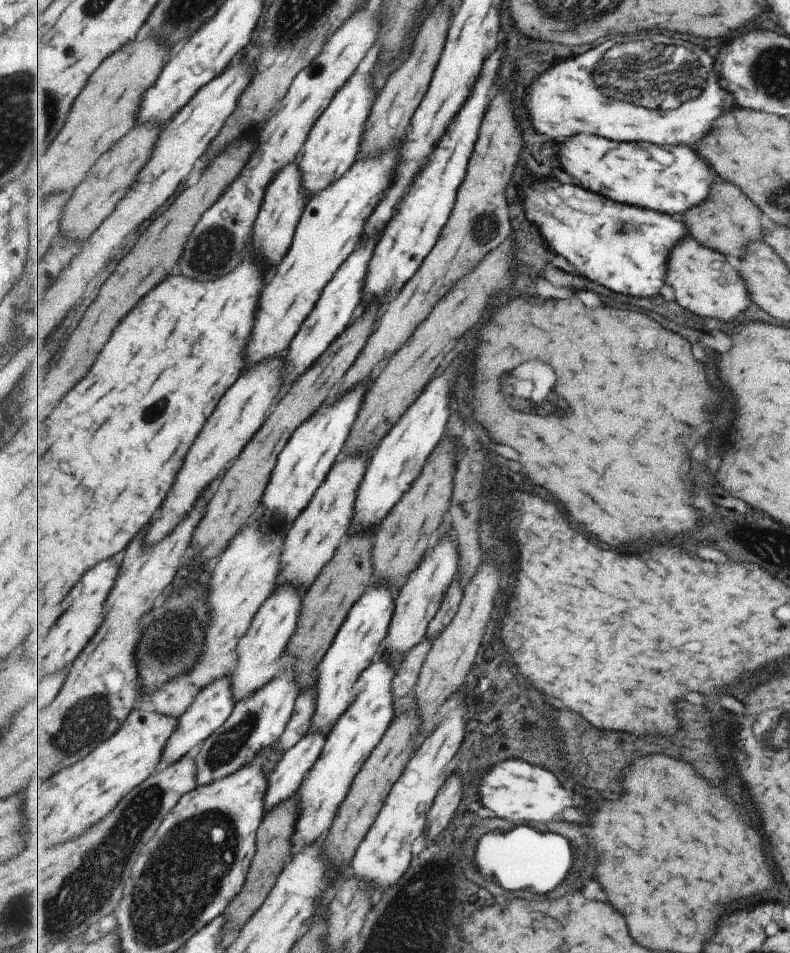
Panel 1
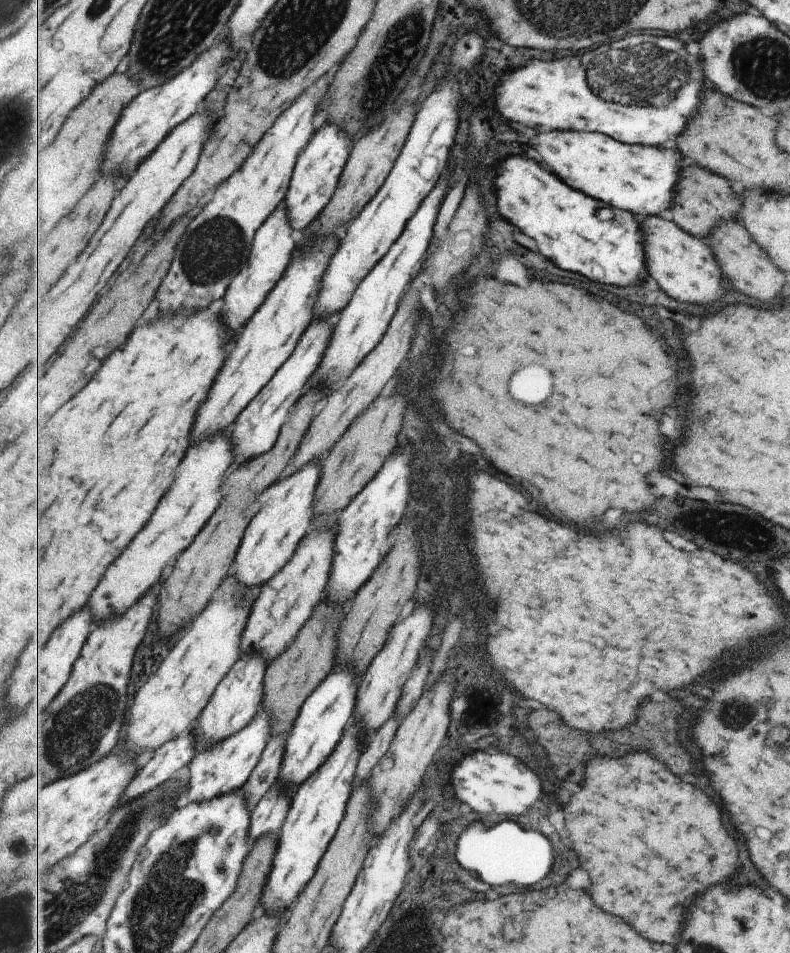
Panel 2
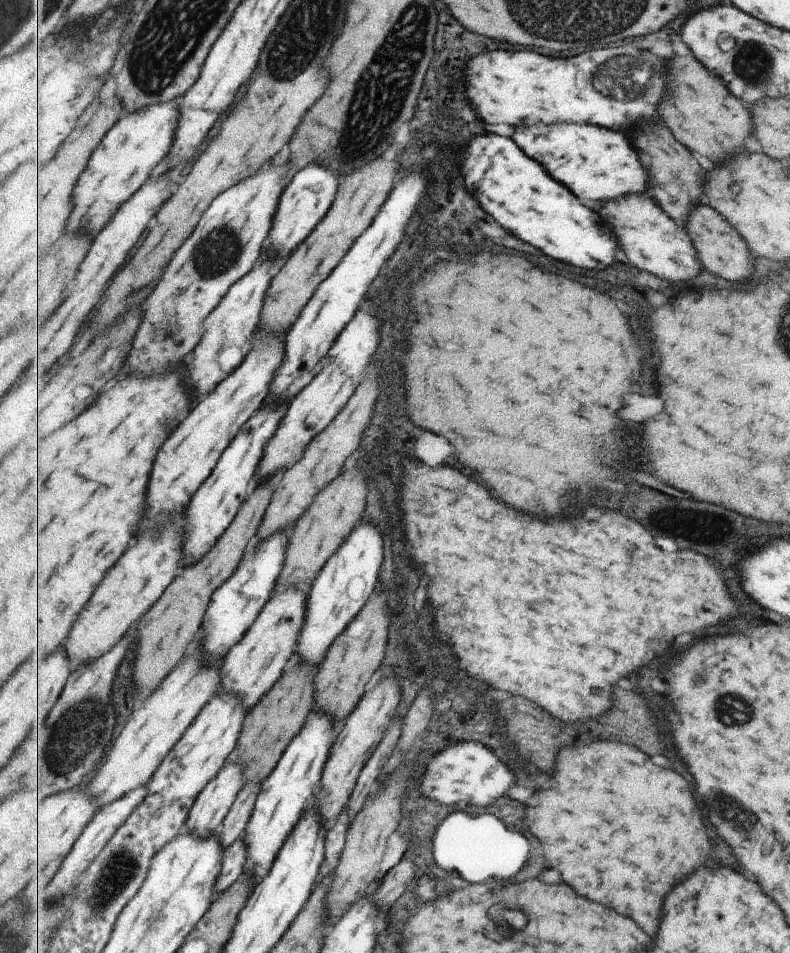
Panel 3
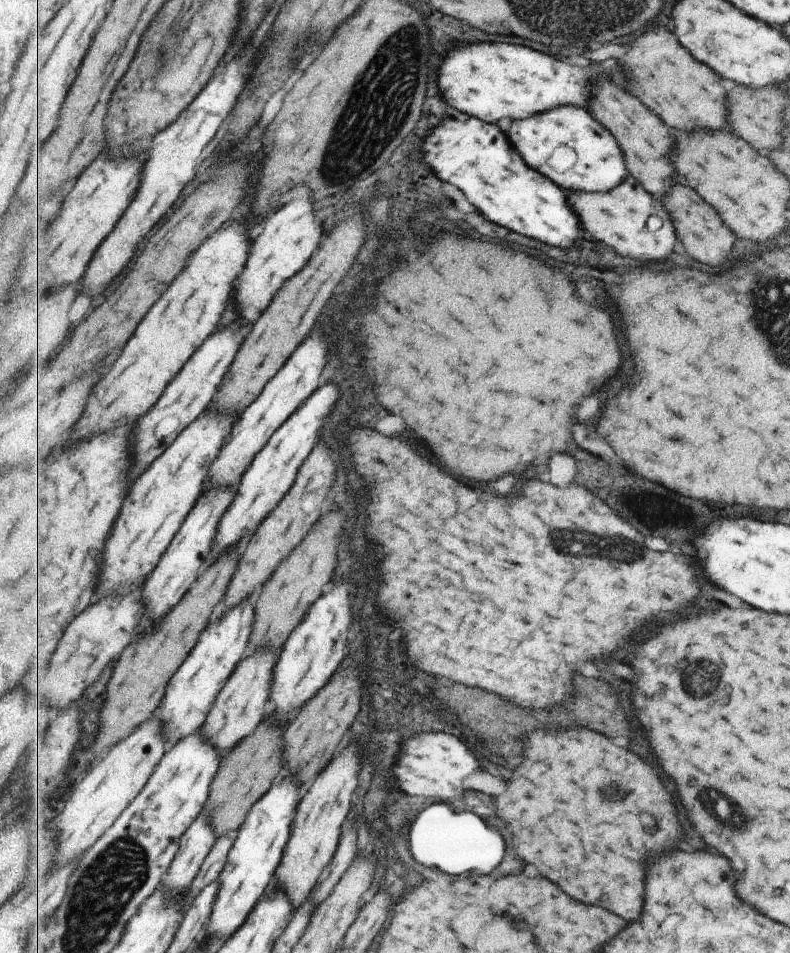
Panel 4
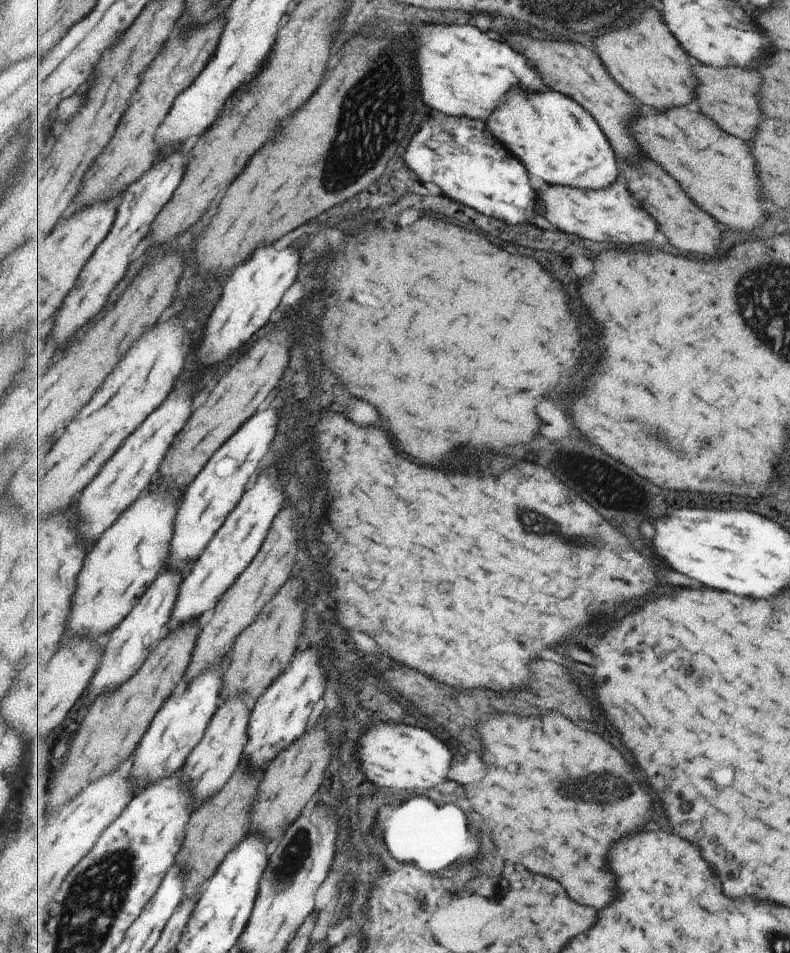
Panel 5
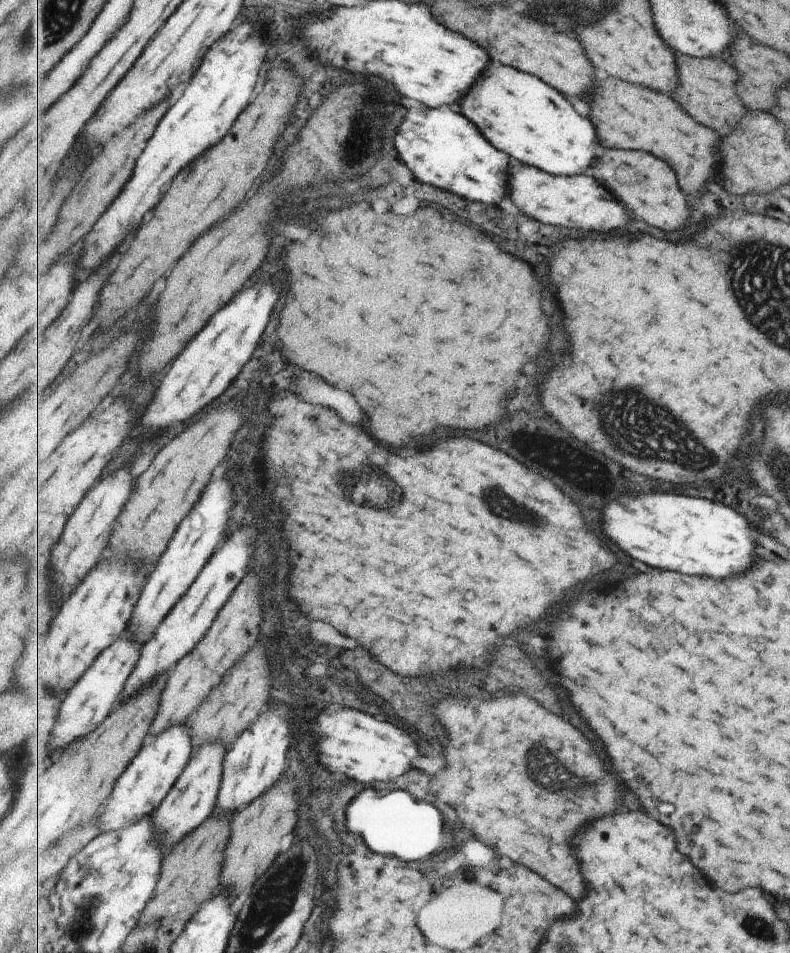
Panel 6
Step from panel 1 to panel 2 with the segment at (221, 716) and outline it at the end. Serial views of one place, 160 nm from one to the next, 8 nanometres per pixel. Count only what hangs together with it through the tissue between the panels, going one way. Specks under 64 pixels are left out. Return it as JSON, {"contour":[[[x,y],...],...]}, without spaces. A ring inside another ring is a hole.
{"contour":[[[180,736],[163,745],[153,757],[147,759],[137,777],[130,782],[129,788],[122,794],[119,805],[123,807],[133,799],[158,789],[174,774],[187,766],[197,756],[196,737]]]}

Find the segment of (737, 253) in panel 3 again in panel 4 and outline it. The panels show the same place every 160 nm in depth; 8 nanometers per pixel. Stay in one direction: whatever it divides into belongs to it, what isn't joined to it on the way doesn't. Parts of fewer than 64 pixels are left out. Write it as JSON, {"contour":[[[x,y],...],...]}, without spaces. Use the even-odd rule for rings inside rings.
{"contour":[[[675,186],[669,190],[669,194],[662,197],[667,206],[671,220],[675,222],[675,230],[678,240],[685,252],[689,252],[693,258],[697,258],[703,264],[719,266],[731,256],[731,248],[735,246],[737,235],[719,218],[713,206],[709,206],[693,188],[687,186]]]}

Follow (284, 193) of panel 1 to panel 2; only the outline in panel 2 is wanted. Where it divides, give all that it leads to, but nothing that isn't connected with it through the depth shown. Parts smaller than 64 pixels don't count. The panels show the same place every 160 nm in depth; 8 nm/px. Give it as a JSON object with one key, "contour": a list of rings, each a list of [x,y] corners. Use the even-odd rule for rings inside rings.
{"contour":[[[277,210],[263,226],[258,230],[255,238],[255,250],[251,254],[251,262],[247,268],[243,268],[243,274],[235,278],[231,284],[231,290],[227,290],[227,298],[223,304],[223,310],[227,310],[227,326],[231,326],[231,338],[239,334],[239,330],[255,316],[255,312],[263,306],[271,290],[277,286],[277,282],[283,278],[287,266],[291,264],[291,256],[295,250],[295,240],[293,240],[293,228],[289,224],[287,212]]]}

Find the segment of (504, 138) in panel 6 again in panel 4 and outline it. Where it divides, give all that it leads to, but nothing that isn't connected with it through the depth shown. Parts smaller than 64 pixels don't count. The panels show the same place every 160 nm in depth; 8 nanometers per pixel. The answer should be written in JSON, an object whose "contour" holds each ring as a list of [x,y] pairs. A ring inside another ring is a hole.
{"contour":[[[557,106],[547,114],[513,122],[509,138],[535,170],[543,170],[547,178],[565,190],[607,192],[623,182],[629,174],[618,140],[587,110],[579,106]]]}

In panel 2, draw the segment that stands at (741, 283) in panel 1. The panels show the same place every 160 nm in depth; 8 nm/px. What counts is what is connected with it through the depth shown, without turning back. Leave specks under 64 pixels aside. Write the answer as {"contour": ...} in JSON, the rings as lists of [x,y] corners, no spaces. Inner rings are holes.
{"contour":[[[647,216],[642,228],[647,240],[647,262],[651,262],[649,272],[669,296],[691,304],[713,304],[721,298],[721,294],[731,289],[731,282],[705,239],[689,234],[673,219],[669,221],[661,216]]]}

